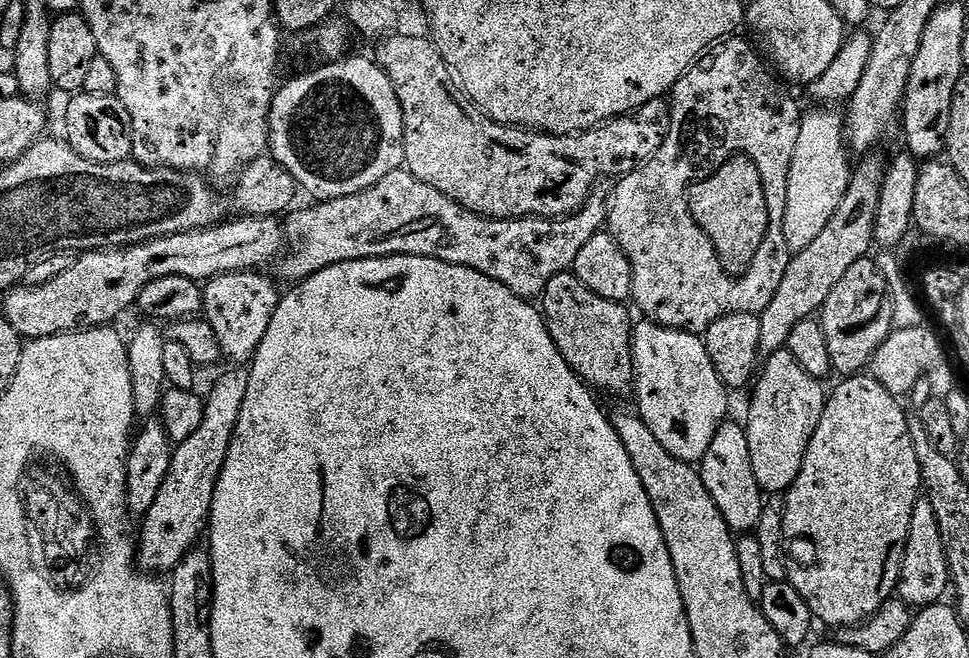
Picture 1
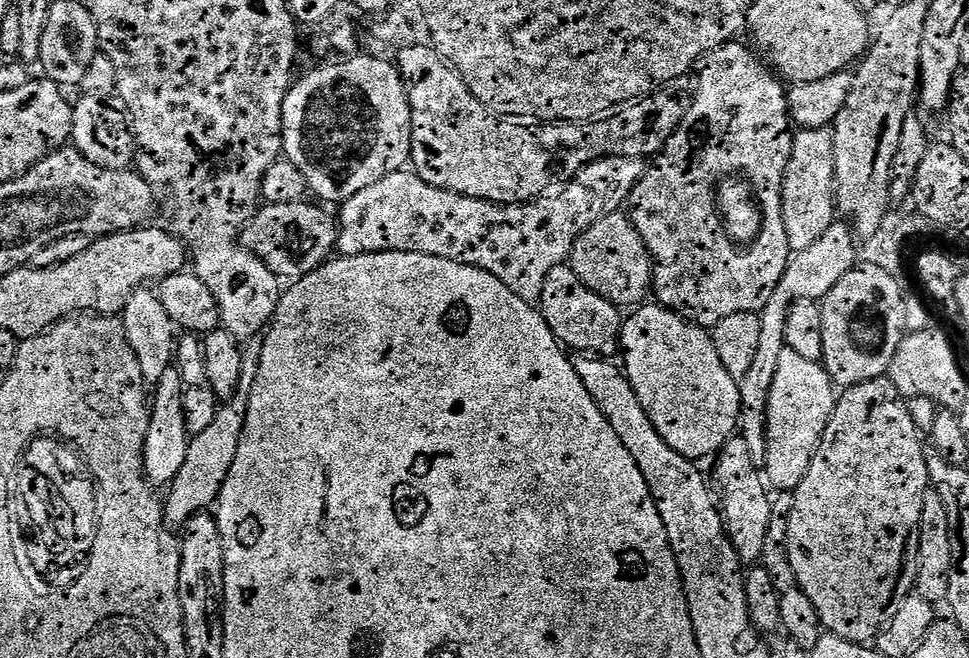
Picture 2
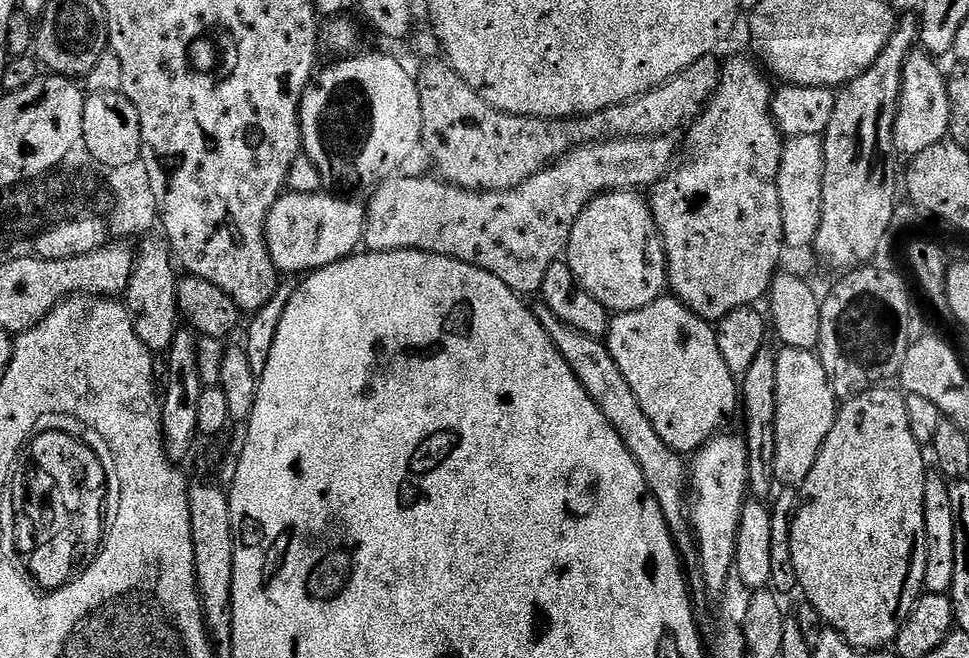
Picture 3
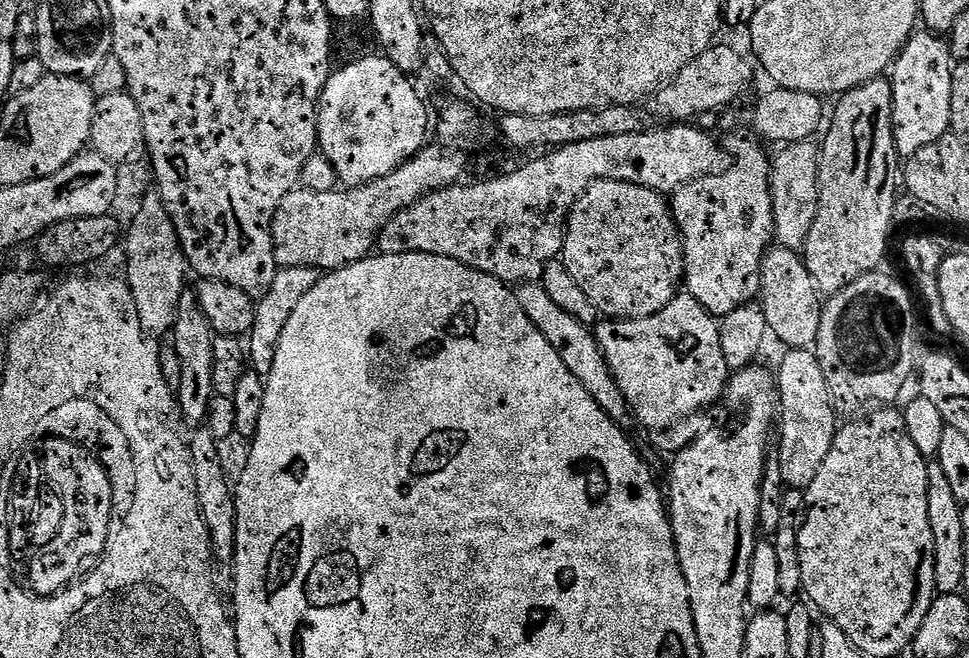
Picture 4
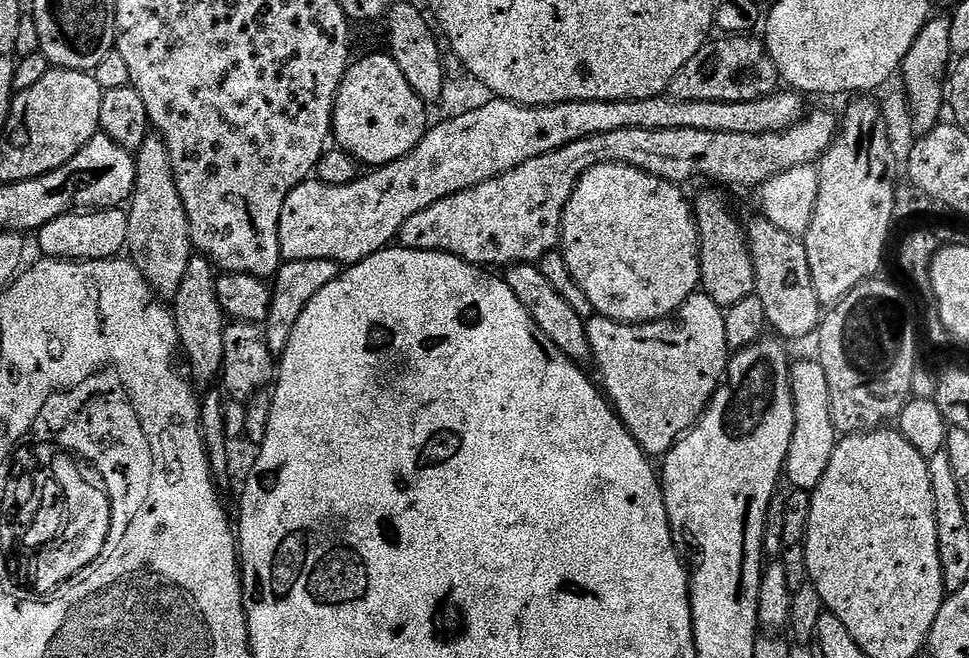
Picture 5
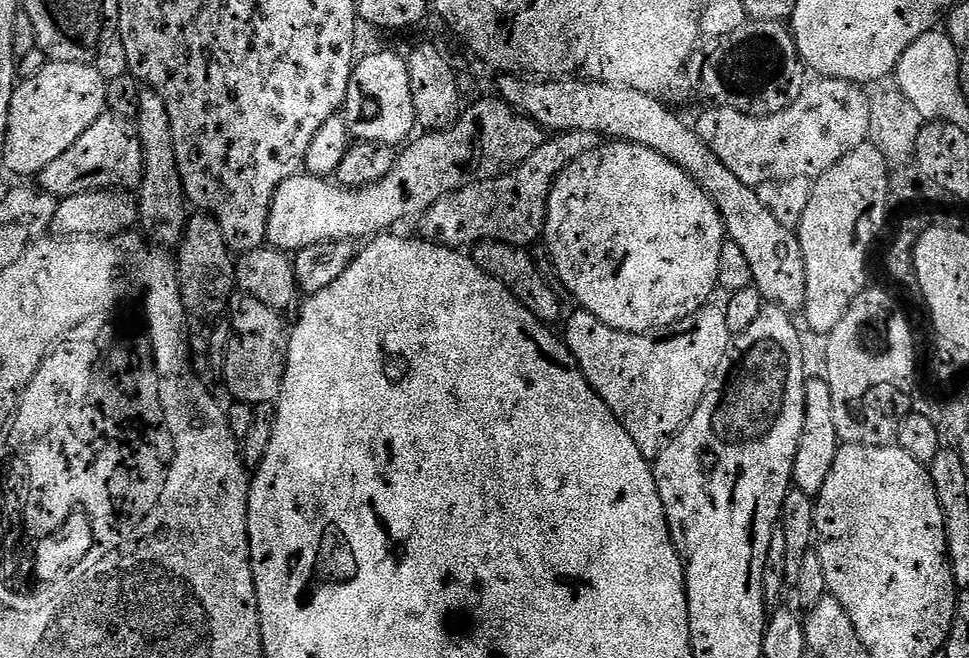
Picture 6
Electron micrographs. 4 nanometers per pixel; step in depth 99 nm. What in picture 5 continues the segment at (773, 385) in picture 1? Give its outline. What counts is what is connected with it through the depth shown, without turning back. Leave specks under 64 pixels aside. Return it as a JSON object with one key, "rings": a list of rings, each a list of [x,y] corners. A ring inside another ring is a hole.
{"rings":[[[819,359],[792,364],[792,393],[796,403],[796,433],[788,455],[786,480],[793,484],[793,489],[811,493],[822,482],[822,474],[826,474],[826,466],[830,466],[830,458],[838,443],[838,433],[832,421],[830,382],[826,382],[826,370],[822,370]]]}

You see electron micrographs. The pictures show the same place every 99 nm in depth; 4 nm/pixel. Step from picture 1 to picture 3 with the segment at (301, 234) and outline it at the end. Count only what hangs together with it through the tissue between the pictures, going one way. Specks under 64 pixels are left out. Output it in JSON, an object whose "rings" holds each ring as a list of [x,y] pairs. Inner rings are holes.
{"rings":[[[655,136],[653,140],[617,138],[587,144],[569,152],[552,167],[534,174],[534,178],[522,182],[522,186],[511,192],[467,192],[439,178],[427,180],[424,176],[397,174],[379,185],[371,193],[372,201],[367,201],[363,243],[369,252],[401,252],[404,248],[413,248],[449,256],[486,270],[494,274],[494,278],[502,278],[510,290],[521,294],[539,293],[544,286],[546,270],[565,255],[570,230],[574,230],[578,214],[603,192],[648,190],[663,180],[674,168],[672,155],[676,148],[672,143],[669,137]]]}

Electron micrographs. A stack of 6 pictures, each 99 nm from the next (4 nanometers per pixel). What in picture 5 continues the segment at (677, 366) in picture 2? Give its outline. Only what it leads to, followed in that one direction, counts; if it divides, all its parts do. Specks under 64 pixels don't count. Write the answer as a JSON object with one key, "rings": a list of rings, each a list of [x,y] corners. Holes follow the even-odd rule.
{"rings":[[[698,290],[677,312],[651,324],[620,324],[599,314],[587,321],[591,359],[596,360],[596,368],[600,371],[599,383],[616,409],[616,415],[628,427],[645,456],[660,458],[667,454],[676,441],[704,415],[712,395],[725,379],[730,349],[724,317],[725,309],[716,304],[707,292]]]}

